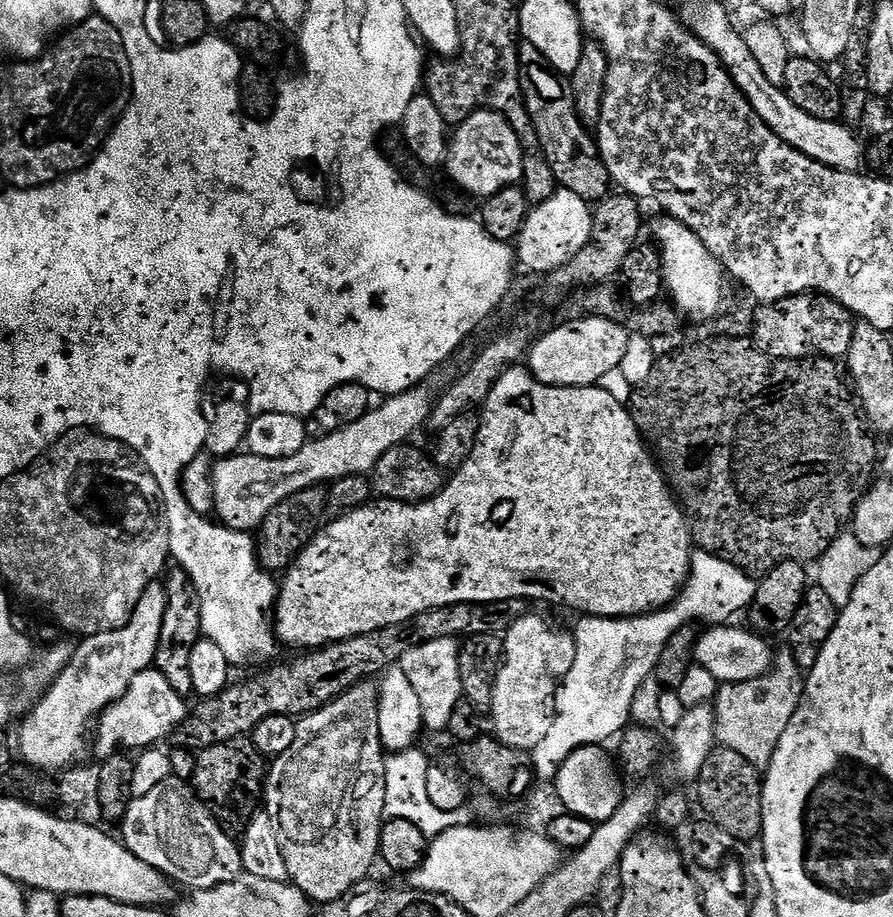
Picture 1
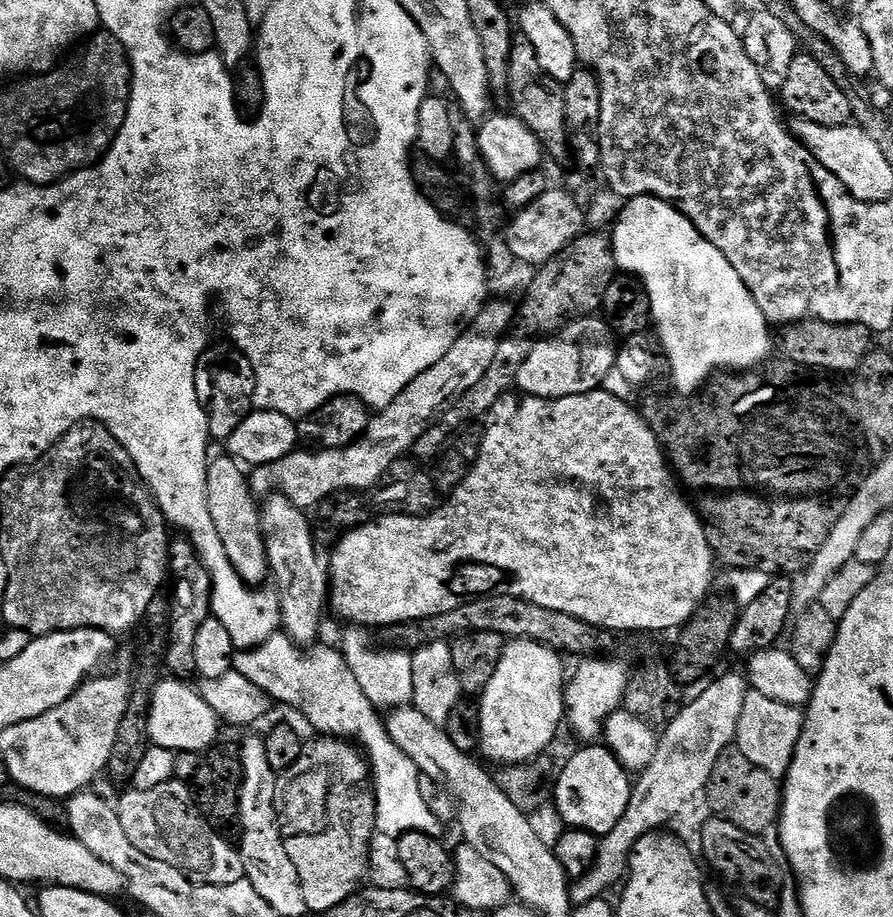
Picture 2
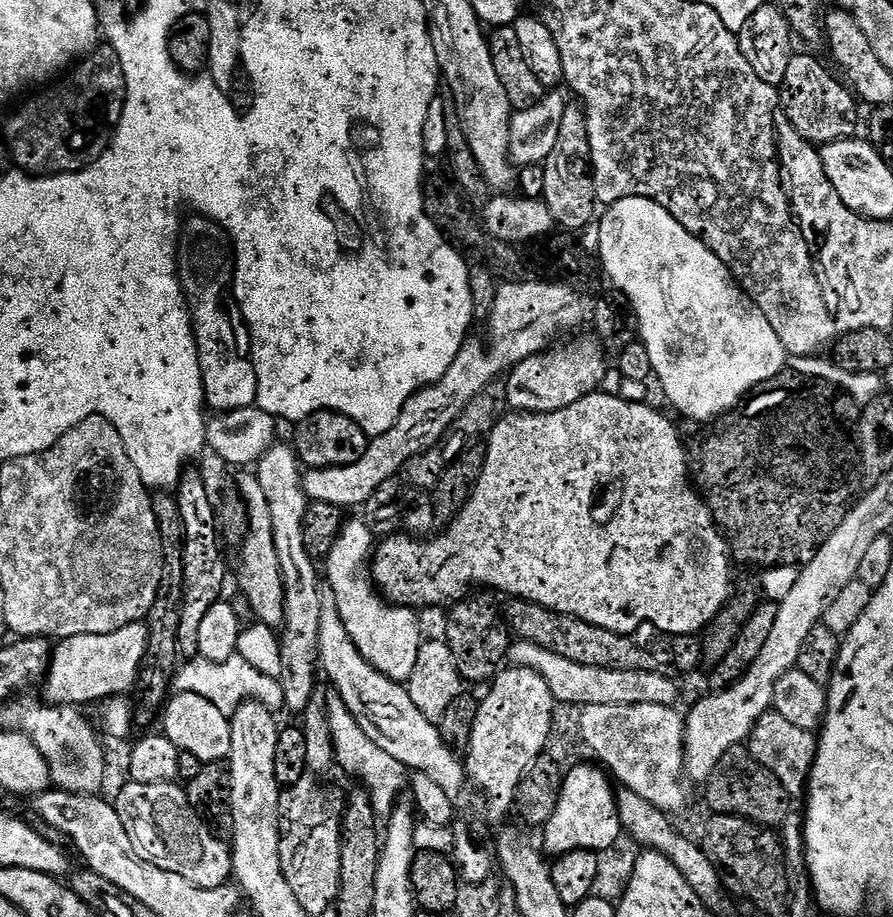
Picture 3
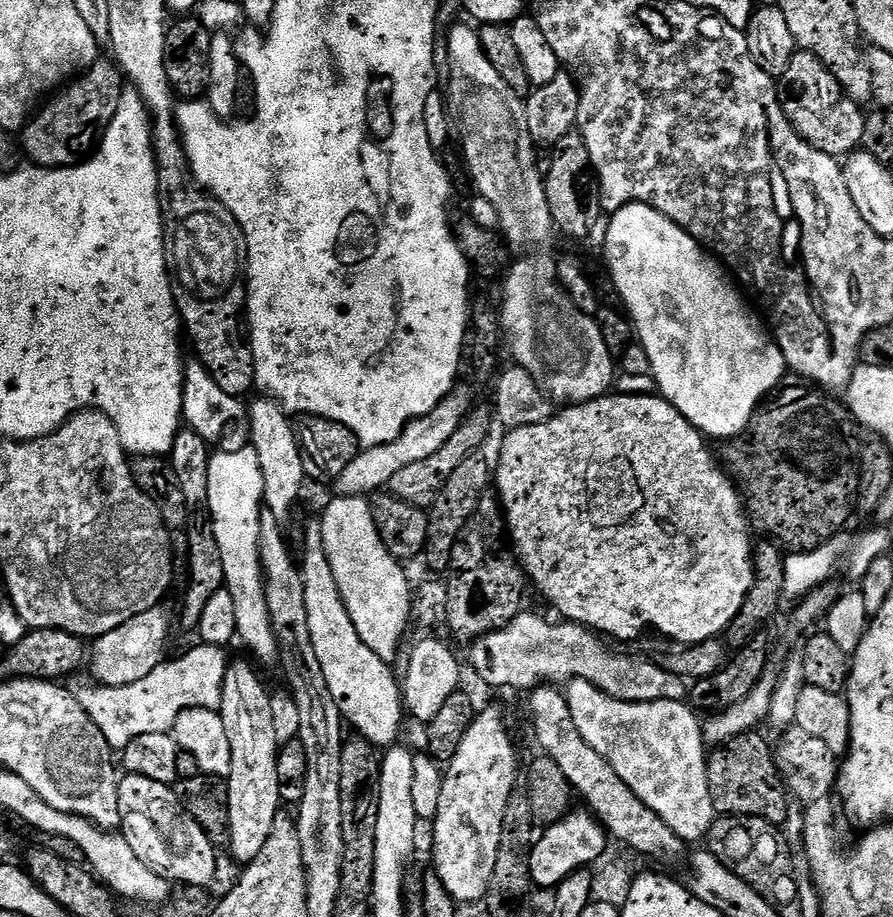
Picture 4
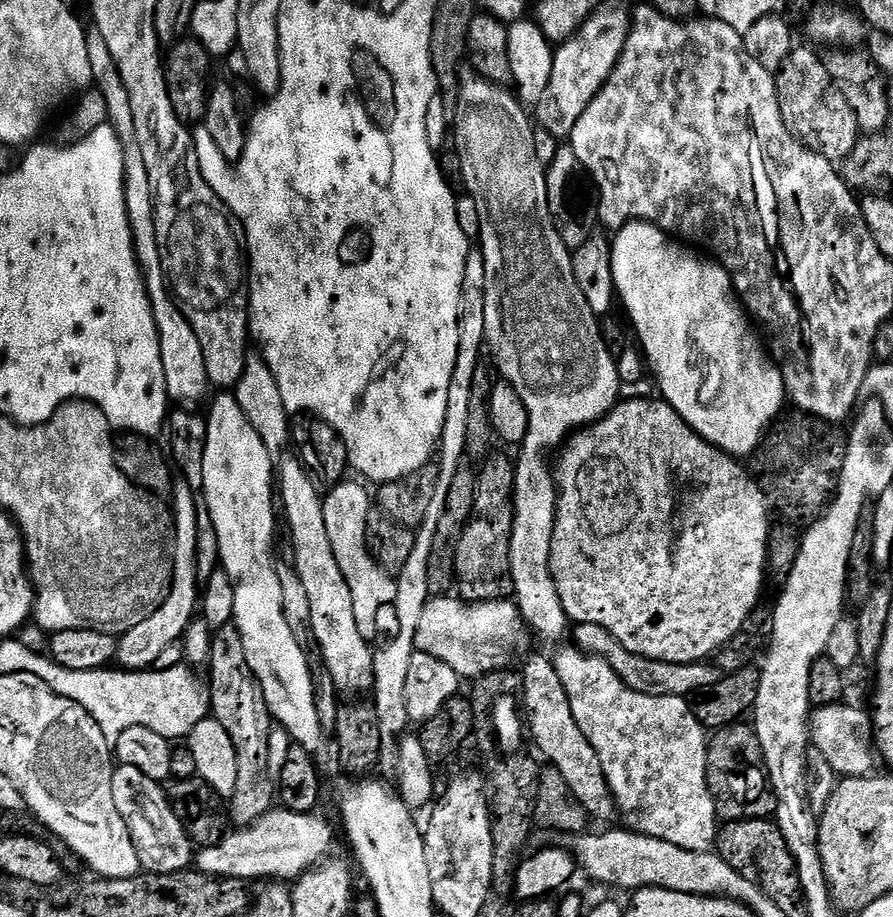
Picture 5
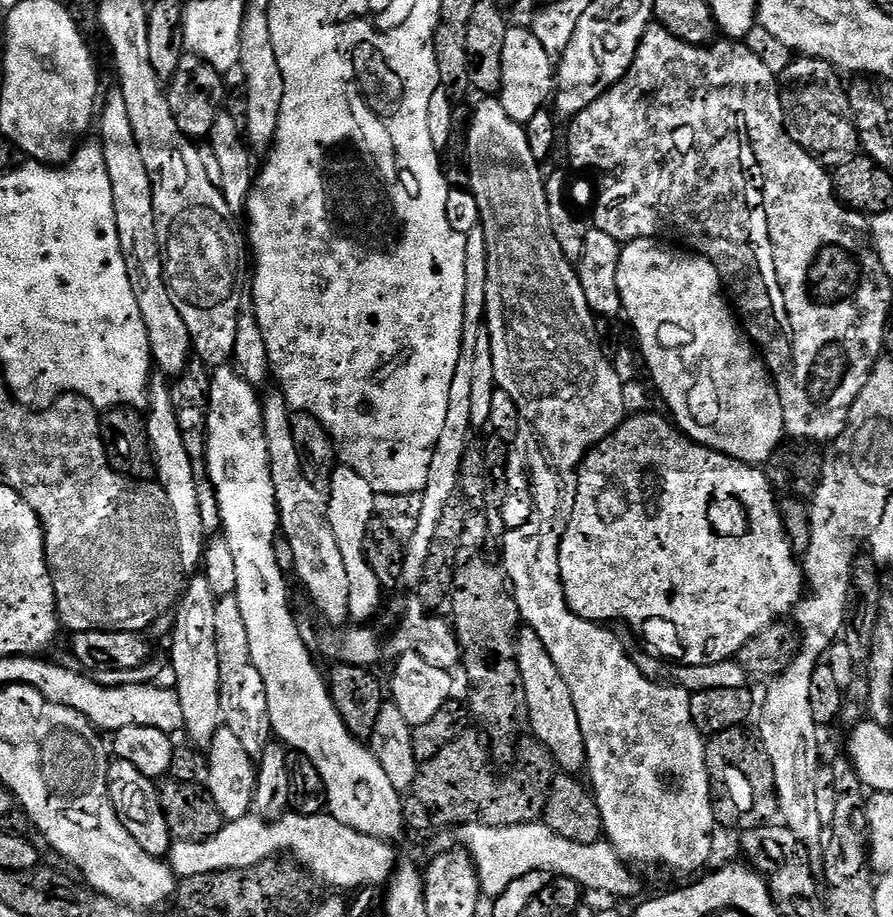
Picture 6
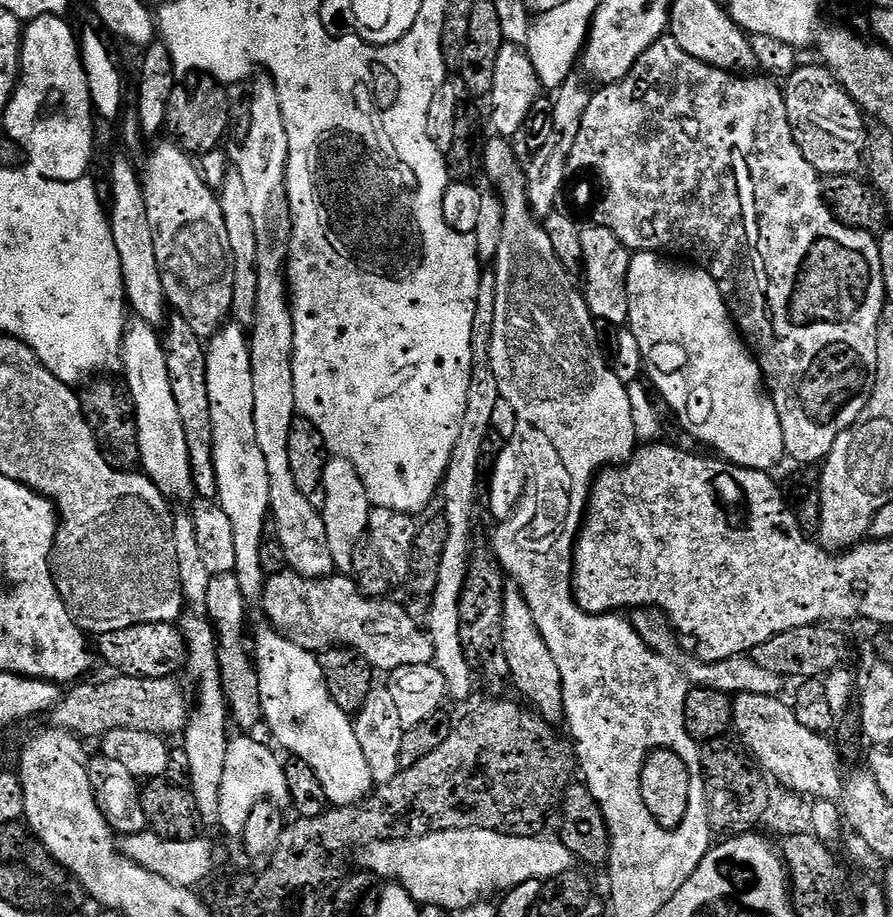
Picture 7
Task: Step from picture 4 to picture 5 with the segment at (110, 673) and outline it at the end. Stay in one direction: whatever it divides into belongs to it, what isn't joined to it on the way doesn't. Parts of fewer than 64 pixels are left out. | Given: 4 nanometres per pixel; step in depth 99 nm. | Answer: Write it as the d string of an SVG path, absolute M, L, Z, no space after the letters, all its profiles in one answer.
M180 482L175 485L174 495L170 500L172 515L176 522L176 542L172 549L174 554L172 589L166 602L162 602L162 606L158 606L158 610L154 610L154 614L150 614L150 618L146 618L146 622L134 626L134 630L125 632L123 636L119 637L116 646L116 660L121 669L142 672L159 665L163 661L160 659L175 644L177 647L183 641L184 631L192 625L192 621L197 615L198 601L202 596L202 581L196 565L196 551L198 550L196 498L197 493L192 491L188 483Z

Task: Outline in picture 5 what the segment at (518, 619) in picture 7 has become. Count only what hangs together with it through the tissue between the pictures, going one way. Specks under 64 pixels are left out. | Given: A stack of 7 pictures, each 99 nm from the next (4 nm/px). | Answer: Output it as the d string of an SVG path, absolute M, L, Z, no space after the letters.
M532 656L525 662L522 708L526 713L526 728L535 751L551 767L556 768L558 774L562 774L562 778L566 778L574 798L582 802L589 817L593 821L617 819L616 800L612 797L612 791L606 782L602 762L598 762L598 754L594 746L590 746L586 734L578 730L578 722L574 722L574 710L570 710L570 698L566 698L562 678L558 678L555 663L549 657L547 660L544 656Z

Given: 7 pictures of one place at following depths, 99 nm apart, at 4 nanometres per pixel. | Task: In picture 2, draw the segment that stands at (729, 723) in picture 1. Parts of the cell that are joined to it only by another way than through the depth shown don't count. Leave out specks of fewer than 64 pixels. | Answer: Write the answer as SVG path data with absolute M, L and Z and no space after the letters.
M749 691L742 706L742 714L738 718L735 751L746 754L746 758L750 758L754 766L766 770L776 781L783 781L785 774L790 770L798 738L804 729L804 713L804 708L786 706L774 698L766 698L766 694Z

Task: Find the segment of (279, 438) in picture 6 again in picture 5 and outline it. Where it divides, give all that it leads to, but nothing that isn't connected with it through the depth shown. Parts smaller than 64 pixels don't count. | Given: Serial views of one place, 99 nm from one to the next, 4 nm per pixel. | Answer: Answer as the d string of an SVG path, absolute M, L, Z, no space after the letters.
M299 459L284 461L278 466L278 500L282 505L282 516L286 527L294 534L294 565L302 586L310 597L310 626L312 639L318 642L322 656L328 667L330 678L334 678L337 693L373 691L374 676L373 645L358 631L358 621L354 619L354 598L338 558L330 546L330 534L326 534L326 514L321 489Z

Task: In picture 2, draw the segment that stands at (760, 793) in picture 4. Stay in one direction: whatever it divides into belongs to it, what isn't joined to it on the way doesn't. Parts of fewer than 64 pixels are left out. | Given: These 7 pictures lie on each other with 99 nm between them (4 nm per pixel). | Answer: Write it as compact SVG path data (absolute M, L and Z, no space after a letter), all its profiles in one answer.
M735 750L723 752L710 774L706 797L708 804L713 808L715 815L721 820L734 822L742 830L752 836L763 837L777 827L780 819L780 801L782 788L778 781L766 770L754 766L746 754Z

